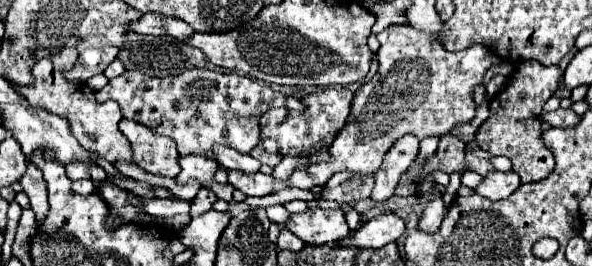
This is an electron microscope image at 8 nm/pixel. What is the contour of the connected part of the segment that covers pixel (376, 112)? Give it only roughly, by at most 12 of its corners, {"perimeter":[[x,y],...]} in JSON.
{"perimeter":[[393,24],[329,162],[287,180],[229,170],[247,196],[375,174],[405,134],[443,136],[475,116],[492,65]]}

